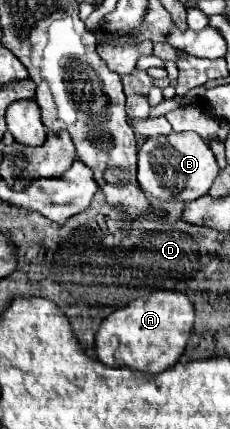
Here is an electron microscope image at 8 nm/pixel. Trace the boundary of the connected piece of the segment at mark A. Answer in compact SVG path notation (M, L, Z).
M156 288L104 318L96 332L96 358L114 368L126 364L148 374L168 370L168 366L174 366L186 350L194 316L196 308L188 292Z

